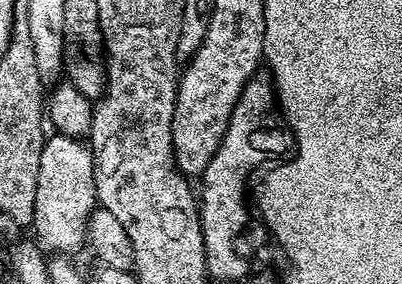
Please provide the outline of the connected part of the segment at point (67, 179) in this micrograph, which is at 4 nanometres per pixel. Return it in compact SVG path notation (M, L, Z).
M56 132L48 136L41 151L40 167L37 174L35 216L33 237L39 248L51 255L75 255L87 241L87 224L90 215L97 208L94 187L94 155L78 137L67 137Z

